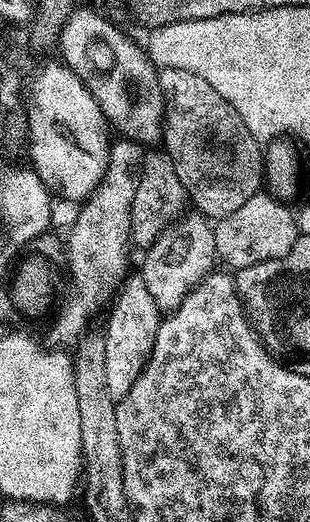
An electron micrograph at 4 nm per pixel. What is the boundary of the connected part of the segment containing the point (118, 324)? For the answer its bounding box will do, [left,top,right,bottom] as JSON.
[102,273,162,401]

